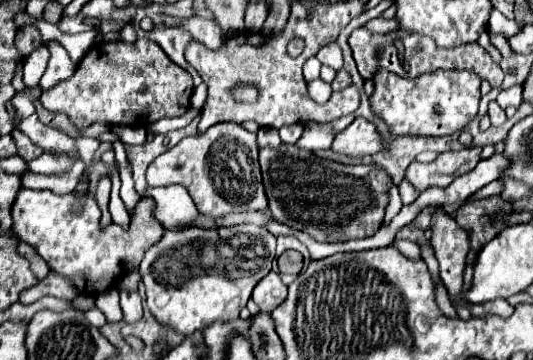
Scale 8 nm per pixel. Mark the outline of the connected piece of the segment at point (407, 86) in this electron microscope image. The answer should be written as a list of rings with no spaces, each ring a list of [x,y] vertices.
[[[379,69],[373,77],[375,89],[369,97],[371,109],[379,115],[393,137],[399,135],[421,135],[421,137],[441,137],[461,131],[479,109],[479,75],[473,71],[457,69],[437,69],[433,73],[423,73],[417,79],[405,79],[393,75],[391,71]]]

